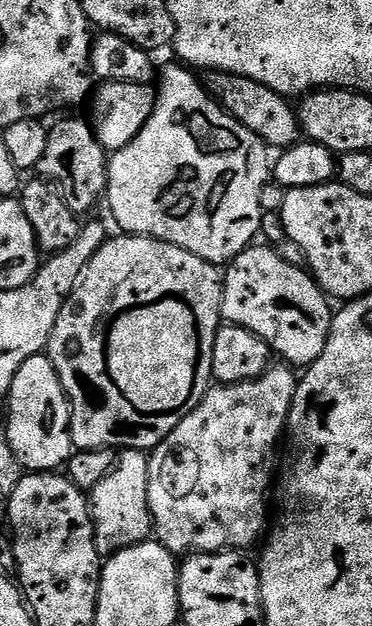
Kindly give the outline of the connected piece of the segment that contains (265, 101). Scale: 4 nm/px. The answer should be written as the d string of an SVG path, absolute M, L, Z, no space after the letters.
M212 71L207 77L206 88L209 94L230 116L238 119L238 123L242 123L250 131L254 131L254 135L262 138L265 145L273 150L283 151L301 140L302 128L293 106L292 109L288 106L291 105L289 98L282 97L274 90L267 89L262 83L243 75Z

